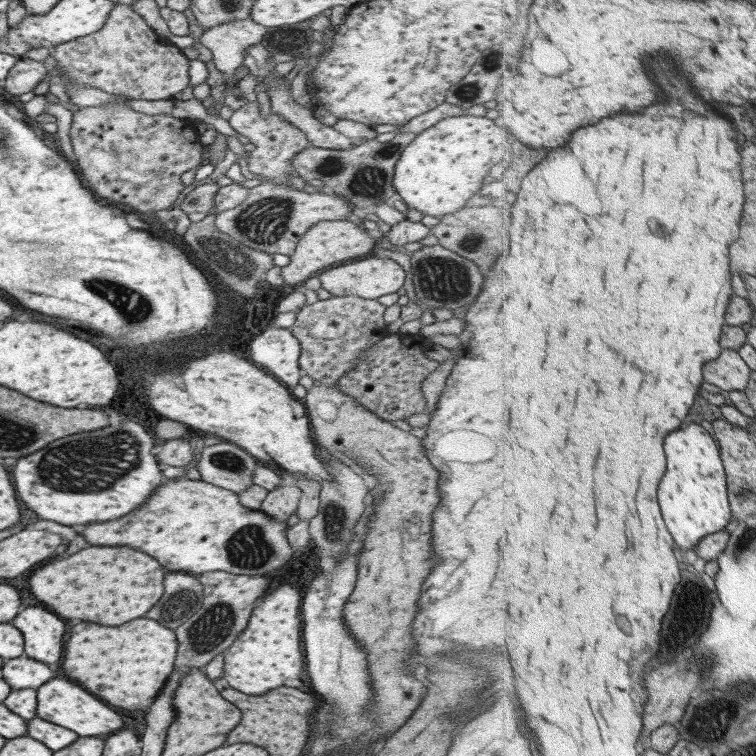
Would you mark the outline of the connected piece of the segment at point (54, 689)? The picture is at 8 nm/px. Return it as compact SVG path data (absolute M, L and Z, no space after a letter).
M54 678L46 684L42 684L37 692L37 716L50 720L54 724L64 728L74 730L78 736L100 736L100 734L110 734L114 730L122 728L122 718L110 710L106 704L102 704L98 698L94 698L92 694L88 694L86 690L82 690L80 686L62 680L62 678Z

